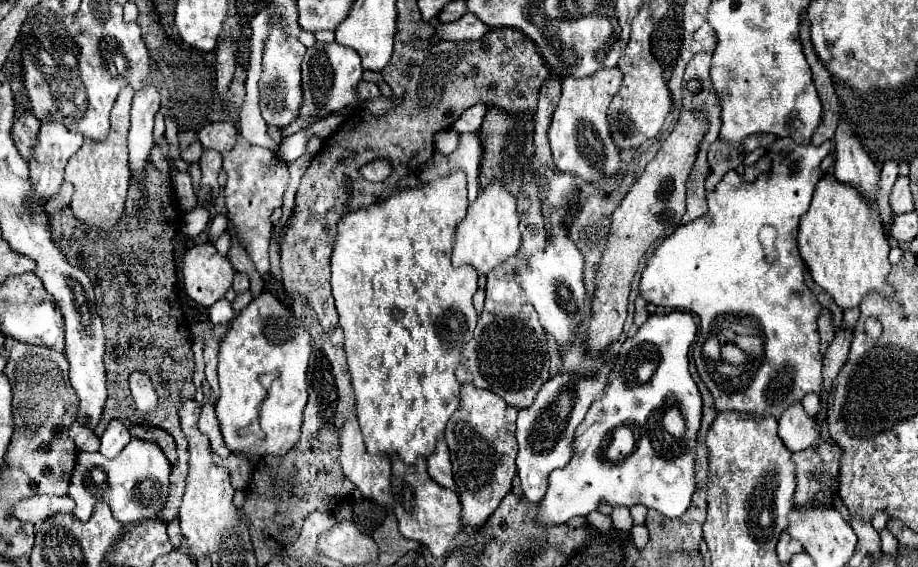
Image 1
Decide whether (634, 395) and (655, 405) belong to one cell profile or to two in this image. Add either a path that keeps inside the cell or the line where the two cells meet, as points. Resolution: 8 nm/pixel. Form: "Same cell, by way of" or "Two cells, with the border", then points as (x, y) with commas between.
Same cell, by way of (646, 396)

